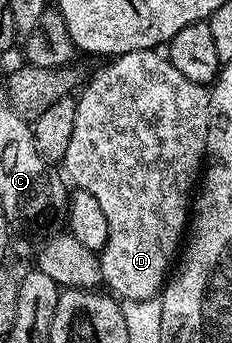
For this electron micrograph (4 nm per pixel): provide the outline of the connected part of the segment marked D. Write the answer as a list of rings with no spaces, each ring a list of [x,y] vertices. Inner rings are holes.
[[[159,50],[130,52],[124,56],[114,57],[110,62],[104,64],[107,65],[92,78],[91,84],[84,83],[78,93],[75,101],[77,118],[73,118],[73,138],[69,138],[69,150],[65,150],[65,158],[61,164],[62,167],[67,167],[68,173],[66,172],[66,175],[69,180],[69,175],[71,175],[72,181],[70,180],[70,183],[75,188],[85,190],[89,194],[93,194],[93,198],[97,198],[97,203],[101,205],[101,210],[105,214],[105,222],[109,222],[107,244],[102,252],[98,253],[102,283],[123,302],[128,300],[154,300],[162,293],[169,279],[169,273],[176,263],[177,253],[180,251],[181,241],[185,236],[185,229],[189,224],[189,209],[193,204],[193,193],[196,191],[201,169],[204,167],[203,156],[205,160],[208,155],[207,123],[209,122],[209,102],[211,98],[204,85],[189,82],[189,78],[185,78],[185,74],[181,74],[181,70],[177,70],[177,66],[173,66],[166,55]]]

